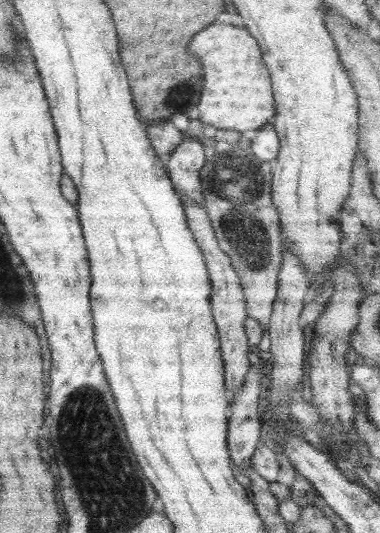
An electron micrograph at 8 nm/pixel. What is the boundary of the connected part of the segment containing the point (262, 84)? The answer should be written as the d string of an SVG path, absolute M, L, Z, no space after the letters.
M214 21L190 42L190 52L202 65L202 96L198 100L198 119L204 126L220 130L258 130L275 114L271 78L256 39L244 29Z

